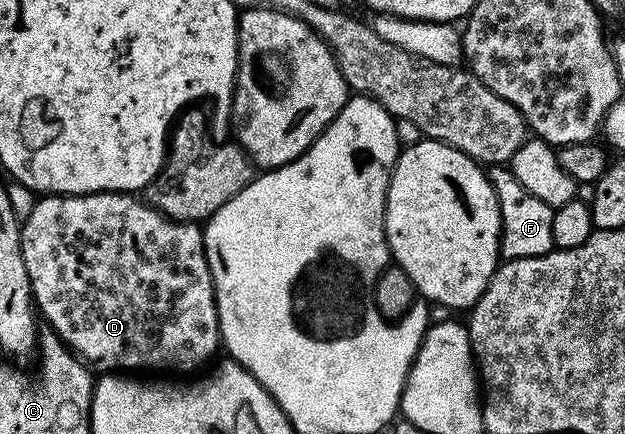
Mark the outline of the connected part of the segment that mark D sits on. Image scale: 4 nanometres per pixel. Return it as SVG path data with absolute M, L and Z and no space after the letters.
M90 192L83 196L48 194L37 199L32 213L23 217L21 227L22 257L29 274L32 298L39 315L48 319L47 327L55 332L71 351L85 364L104 374L117 370L127 370L136 374L139 368L149 368L152 372L192 372L200 368L221 347L220 323L216 309L216 291L210 274L208 259L204 253L204 233L195 224L183 224L163 216L151 204L132 194L119 192Z

